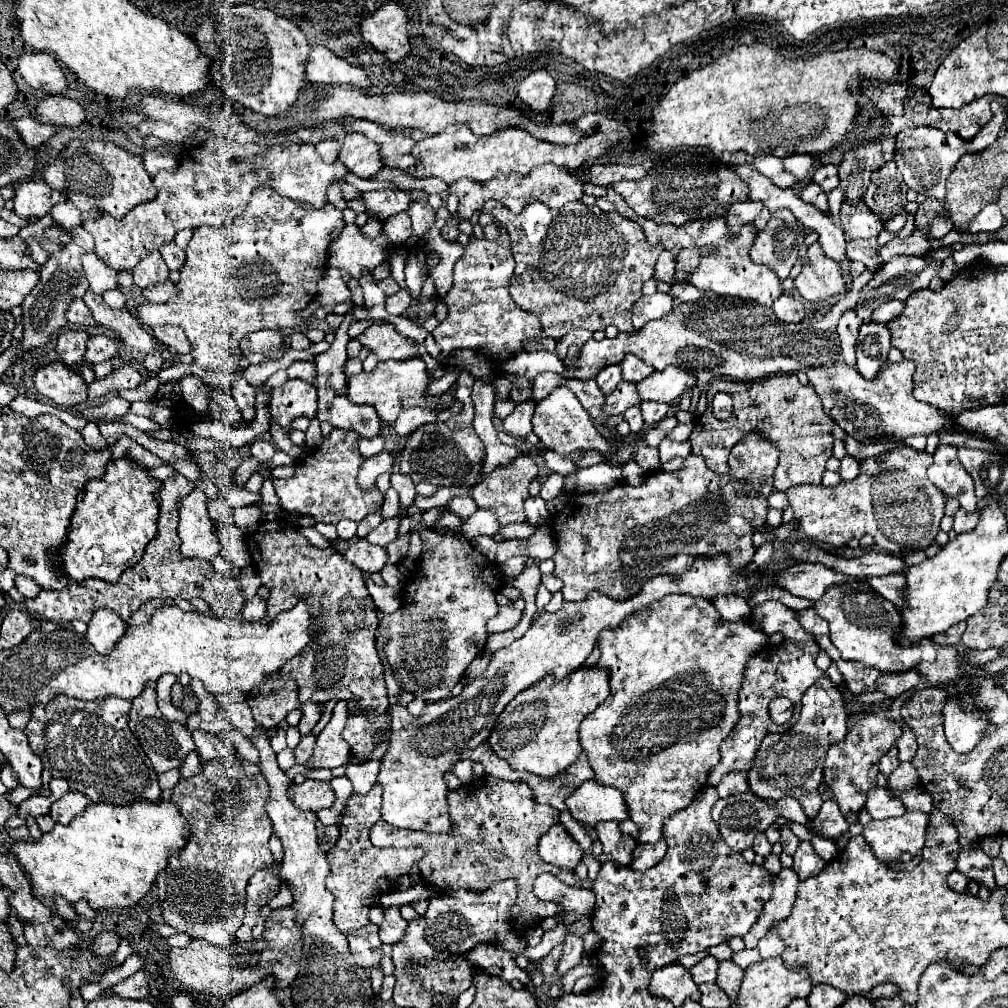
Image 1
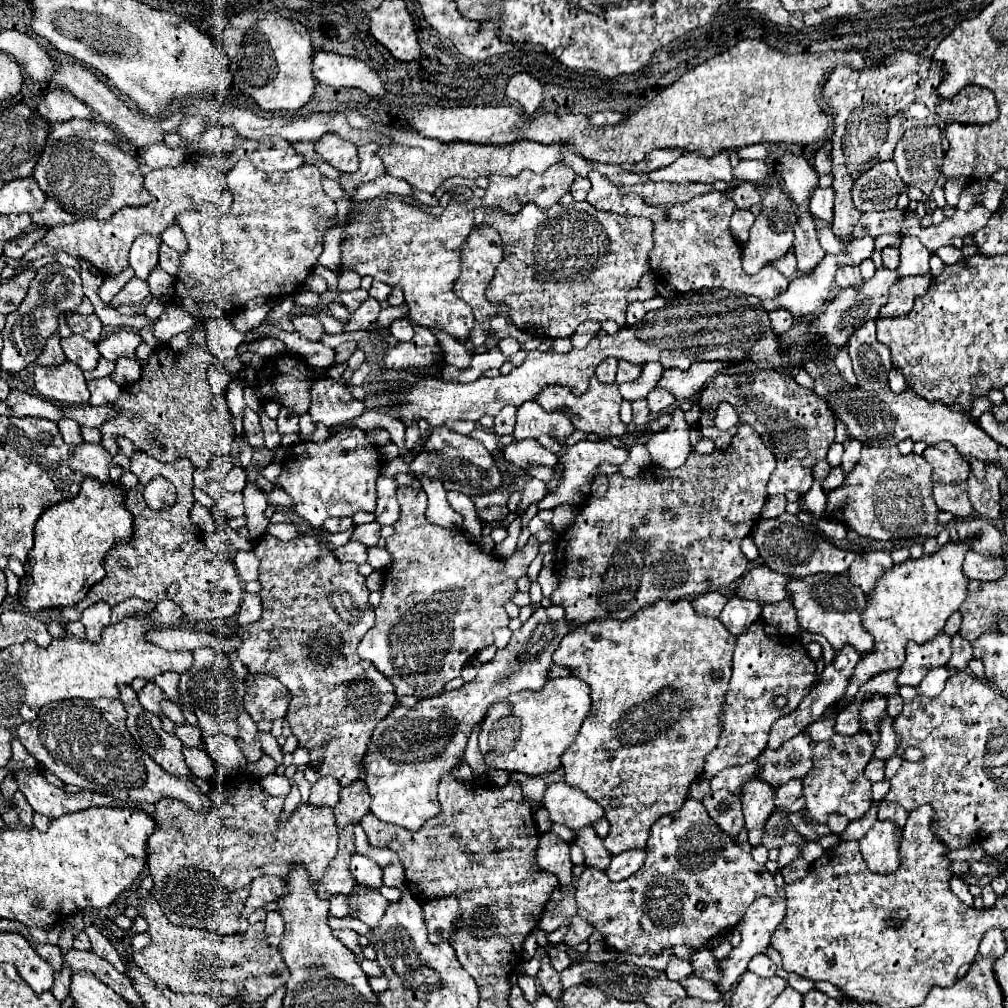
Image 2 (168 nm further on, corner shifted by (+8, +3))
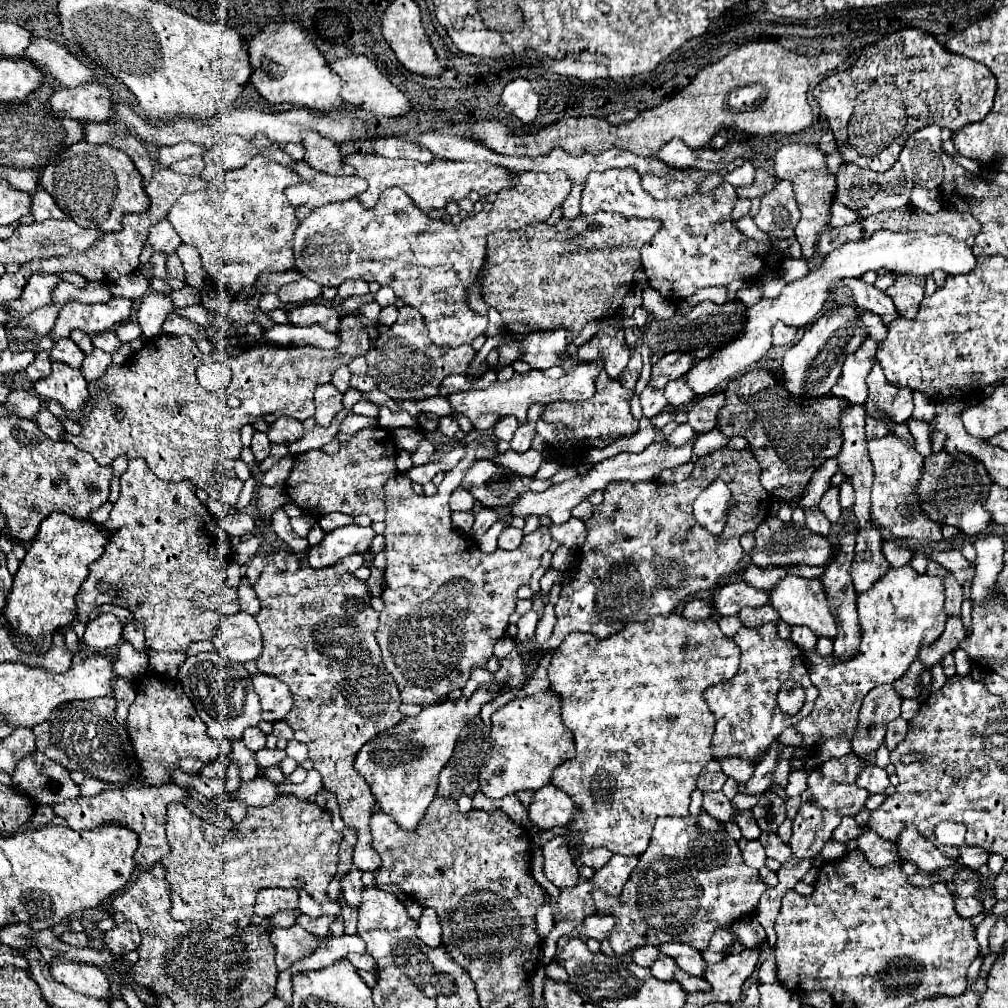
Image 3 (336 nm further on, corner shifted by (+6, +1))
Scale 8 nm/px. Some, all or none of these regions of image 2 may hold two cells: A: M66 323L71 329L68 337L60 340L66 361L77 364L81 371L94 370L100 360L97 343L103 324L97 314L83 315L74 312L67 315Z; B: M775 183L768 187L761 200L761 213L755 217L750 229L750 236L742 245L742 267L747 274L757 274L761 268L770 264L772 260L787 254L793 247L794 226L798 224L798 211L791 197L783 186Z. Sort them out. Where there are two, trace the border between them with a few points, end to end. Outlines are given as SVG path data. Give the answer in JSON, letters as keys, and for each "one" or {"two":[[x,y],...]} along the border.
{"A":{"two":[[72,334],[78,333],[95,343]]},"B":"one"}

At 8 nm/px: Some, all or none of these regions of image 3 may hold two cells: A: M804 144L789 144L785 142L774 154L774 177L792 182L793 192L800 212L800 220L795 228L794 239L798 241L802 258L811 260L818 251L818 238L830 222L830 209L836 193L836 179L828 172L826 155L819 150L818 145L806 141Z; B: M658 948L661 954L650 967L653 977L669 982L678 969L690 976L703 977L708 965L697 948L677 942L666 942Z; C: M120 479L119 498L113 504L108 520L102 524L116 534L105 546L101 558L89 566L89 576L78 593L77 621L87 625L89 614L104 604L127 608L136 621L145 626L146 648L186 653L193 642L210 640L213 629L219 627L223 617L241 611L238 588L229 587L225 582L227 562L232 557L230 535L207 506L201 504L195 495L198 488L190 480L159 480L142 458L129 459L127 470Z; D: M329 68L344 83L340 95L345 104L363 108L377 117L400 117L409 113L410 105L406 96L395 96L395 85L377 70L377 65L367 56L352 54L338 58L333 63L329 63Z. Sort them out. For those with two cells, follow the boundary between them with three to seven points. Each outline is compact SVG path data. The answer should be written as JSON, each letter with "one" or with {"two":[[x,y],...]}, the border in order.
{"A":"one","B":{"two":[[661,953],[669,955],[679,968]]},"C":"one","D":"one"}

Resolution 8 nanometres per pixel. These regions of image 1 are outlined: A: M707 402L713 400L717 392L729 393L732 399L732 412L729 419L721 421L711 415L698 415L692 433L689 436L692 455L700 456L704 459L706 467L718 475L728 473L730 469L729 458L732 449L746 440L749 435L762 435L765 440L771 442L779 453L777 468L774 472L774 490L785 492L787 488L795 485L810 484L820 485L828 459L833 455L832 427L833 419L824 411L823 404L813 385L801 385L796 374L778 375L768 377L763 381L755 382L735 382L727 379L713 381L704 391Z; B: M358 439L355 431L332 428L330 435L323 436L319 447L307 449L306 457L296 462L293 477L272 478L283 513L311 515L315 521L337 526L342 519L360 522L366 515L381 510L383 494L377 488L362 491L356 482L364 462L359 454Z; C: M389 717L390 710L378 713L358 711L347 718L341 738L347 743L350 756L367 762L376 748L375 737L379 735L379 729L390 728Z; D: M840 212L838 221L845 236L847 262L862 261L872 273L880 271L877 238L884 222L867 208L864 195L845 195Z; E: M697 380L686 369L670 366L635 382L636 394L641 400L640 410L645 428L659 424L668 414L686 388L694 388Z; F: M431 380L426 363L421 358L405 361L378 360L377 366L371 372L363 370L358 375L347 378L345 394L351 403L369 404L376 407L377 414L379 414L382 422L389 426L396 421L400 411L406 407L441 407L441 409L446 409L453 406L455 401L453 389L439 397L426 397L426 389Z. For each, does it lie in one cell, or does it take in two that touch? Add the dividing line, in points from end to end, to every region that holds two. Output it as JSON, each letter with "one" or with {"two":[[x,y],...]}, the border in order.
{"A":"one","B":"one","C":"one","D":"one","E":{"two":[[642,402],[644,400],[654,400],[673,405]]},"F":"one"}

